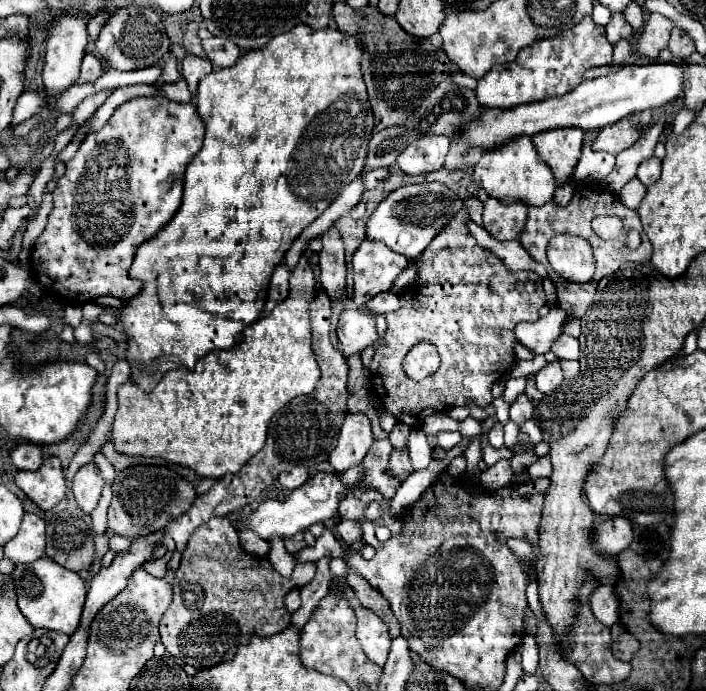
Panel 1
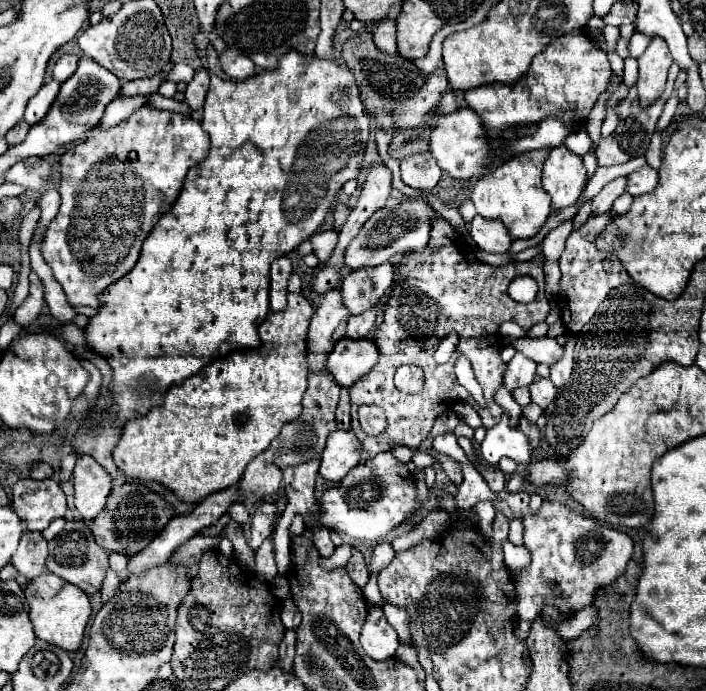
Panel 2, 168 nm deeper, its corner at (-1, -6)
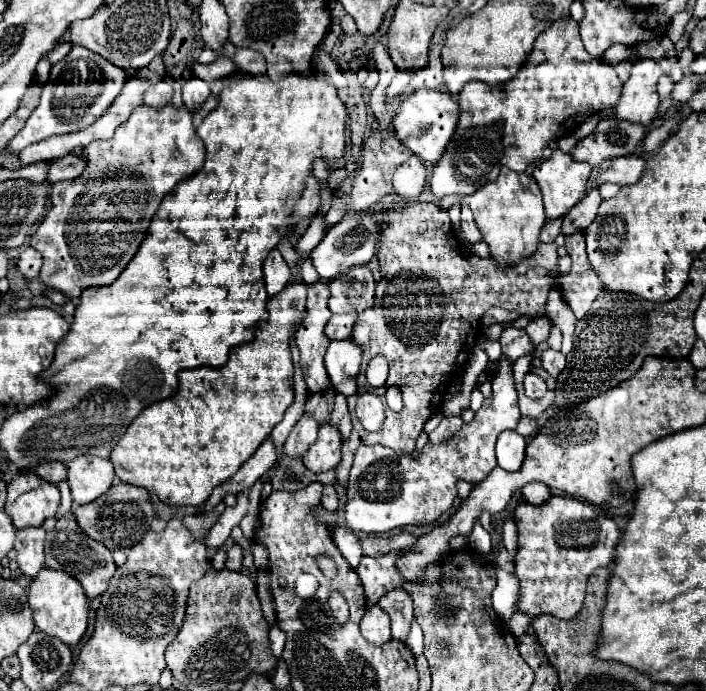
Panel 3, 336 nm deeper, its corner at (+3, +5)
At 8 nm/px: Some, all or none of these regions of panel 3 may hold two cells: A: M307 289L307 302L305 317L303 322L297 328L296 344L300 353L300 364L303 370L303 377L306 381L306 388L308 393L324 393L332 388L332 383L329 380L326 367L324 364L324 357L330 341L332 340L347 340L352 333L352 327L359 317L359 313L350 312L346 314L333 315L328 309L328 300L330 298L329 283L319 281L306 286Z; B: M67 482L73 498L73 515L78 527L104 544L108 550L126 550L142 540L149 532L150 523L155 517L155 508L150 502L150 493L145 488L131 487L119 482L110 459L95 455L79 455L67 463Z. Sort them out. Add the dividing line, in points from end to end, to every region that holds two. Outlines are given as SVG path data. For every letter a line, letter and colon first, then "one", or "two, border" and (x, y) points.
A: two, border (333, 315), (327, 321), (323, 330), (323, 334), (329, 341)
B: two, border (116, 480), (100, 496), (90, 502), (74, 505)

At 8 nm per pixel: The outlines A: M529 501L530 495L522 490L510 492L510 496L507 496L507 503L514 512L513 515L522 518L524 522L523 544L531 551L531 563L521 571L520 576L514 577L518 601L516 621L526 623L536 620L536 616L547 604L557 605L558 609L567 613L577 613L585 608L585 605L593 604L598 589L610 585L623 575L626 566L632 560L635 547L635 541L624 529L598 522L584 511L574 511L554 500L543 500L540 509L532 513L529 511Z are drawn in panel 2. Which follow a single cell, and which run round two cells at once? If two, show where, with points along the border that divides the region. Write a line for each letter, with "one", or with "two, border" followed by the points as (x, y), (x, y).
A: one

